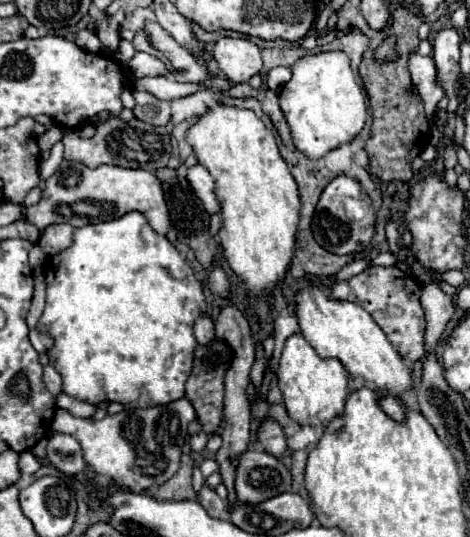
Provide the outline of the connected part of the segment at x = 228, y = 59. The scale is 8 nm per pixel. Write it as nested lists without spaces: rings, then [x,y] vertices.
[[[220,38],[214,46],[214,60],[234,84],[248,82],[262,70],[260,48],[246,38]]]

